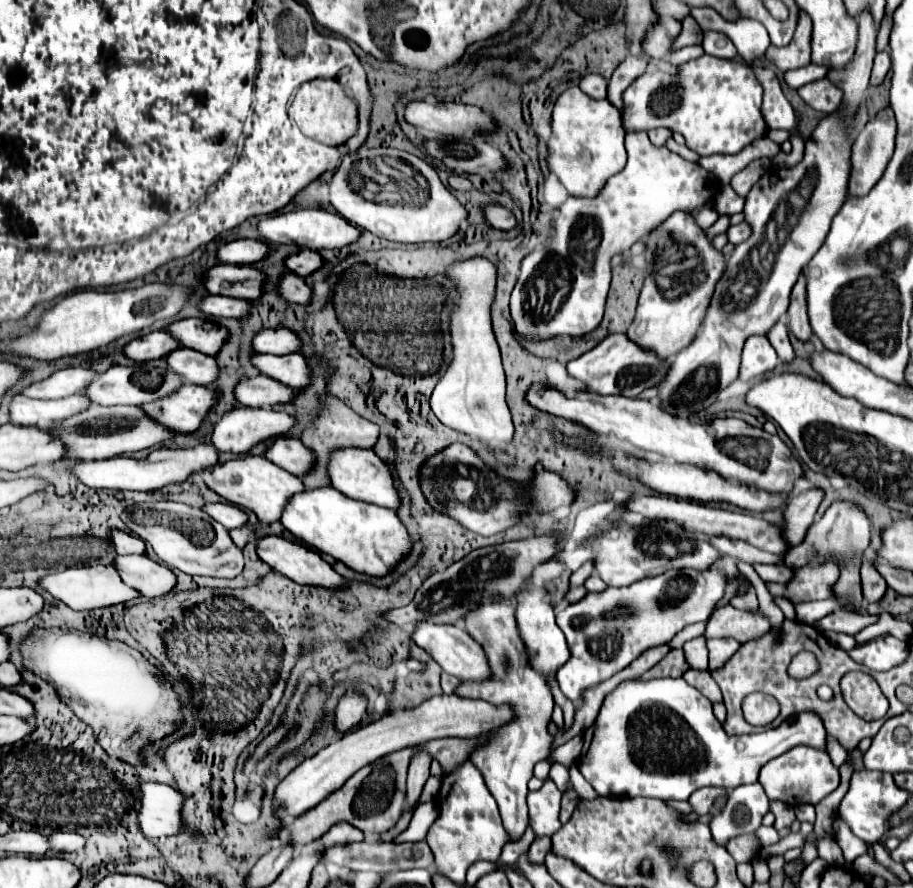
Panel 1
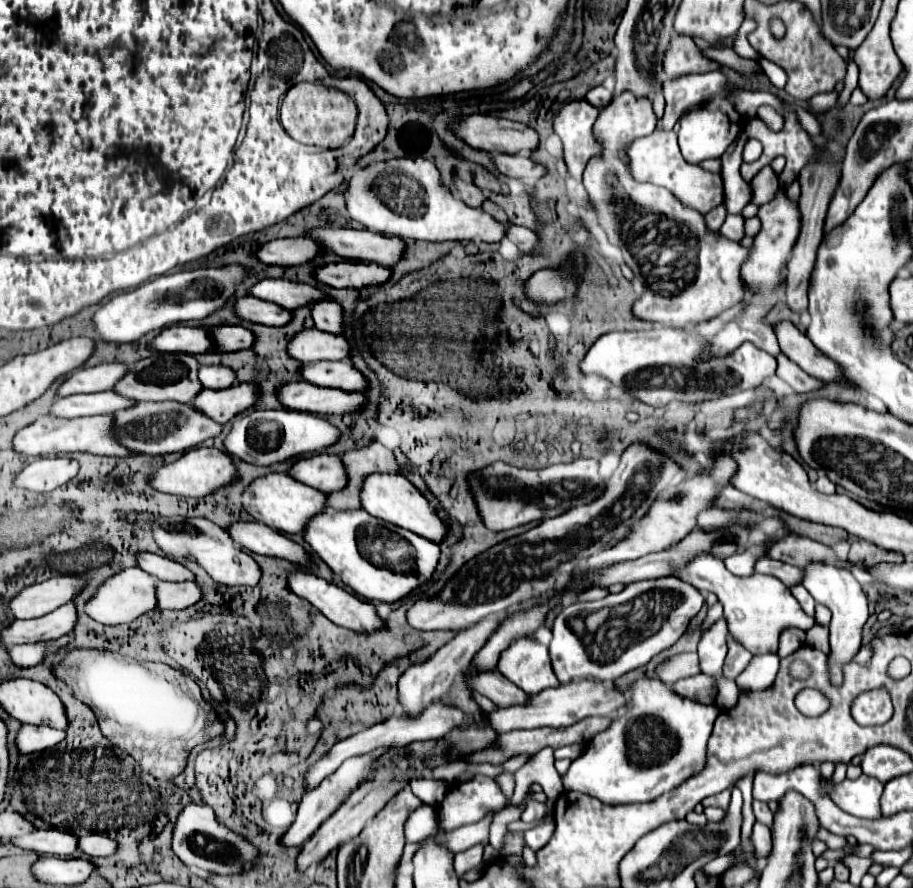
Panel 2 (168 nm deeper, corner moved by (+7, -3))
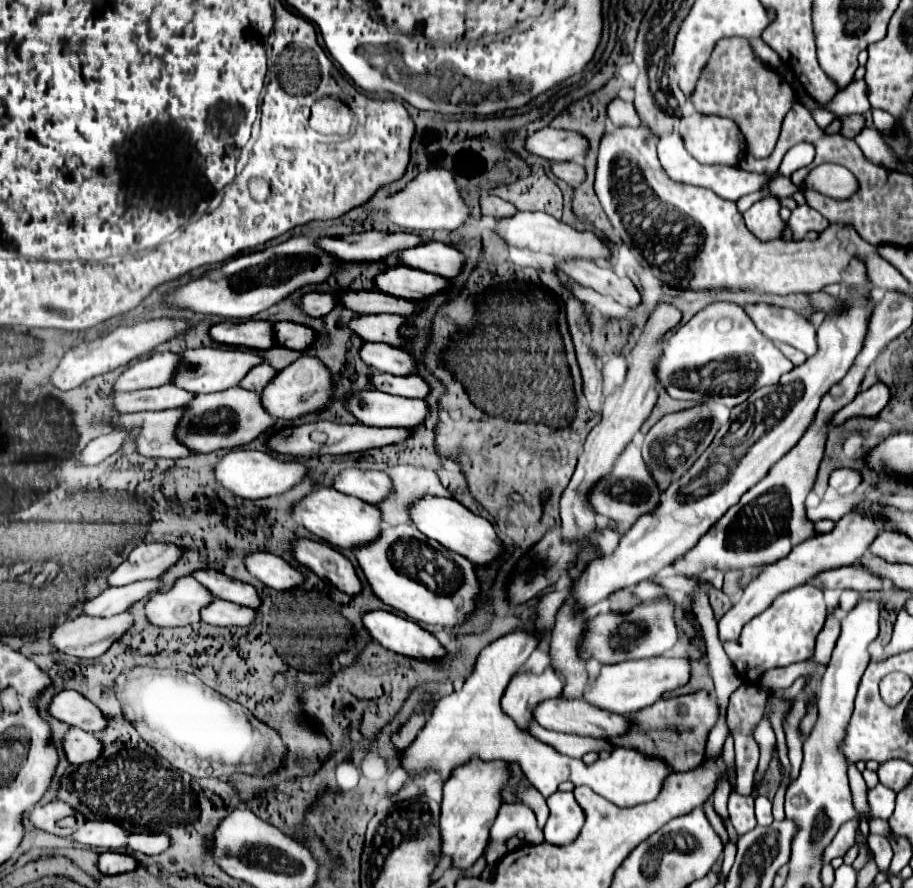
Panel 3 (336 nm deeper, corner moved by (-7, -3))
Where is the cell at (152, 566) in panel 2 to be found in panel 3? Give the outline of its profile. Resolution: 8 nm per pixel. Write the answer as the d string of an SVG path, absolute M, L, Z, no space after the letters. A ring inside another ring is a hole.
M214 570L192 572L192 576L200 584L204 584L204 588L208 588L210 594L216 596L216 598L224 598L224 600L230 600L230 602L236 602L236 604L242 604L242 606L248 606L248 608L260 606L258 594L256 594L254 586L250 586L250 584L244 584L240 580L234 580L226 574L214 572Z

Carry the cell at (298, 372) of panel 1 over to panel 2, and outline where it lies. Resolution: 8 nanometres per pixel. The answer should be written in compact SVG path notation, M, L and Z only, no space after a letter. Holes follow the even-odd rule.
M348 360L316 362L302 370L302 376L316 386L330 386L342 390L368 390L366 376Z

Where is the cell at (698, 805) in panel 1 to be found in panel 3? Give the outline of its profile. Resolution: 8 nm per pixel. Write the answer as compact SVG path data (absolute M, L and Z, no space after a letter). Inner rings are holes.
M743 683L736 691L732 693L728 704L728 727L734 732L734 744L736 744L736 764L738 766L746 766L746 772L738 772L736 778L736 786L734 792L742 794L742 796L750 796L752 794L752 778L758 766L758 744L752 738L752 728L762 720L762 712L764 712L764 704L766 704L766 696L768 692L762 690L756 684Z

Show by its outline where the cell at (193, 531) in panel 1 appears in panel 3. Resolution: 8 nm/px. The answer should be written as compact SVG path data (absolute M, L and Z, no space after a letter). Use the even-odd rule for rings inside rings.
M262 550L244 552L242 562L244 568L250 572L250 576L260 580L268 588L288 590L302 582L302 574L294 566L290 566L286 560L270 552L262 552Z

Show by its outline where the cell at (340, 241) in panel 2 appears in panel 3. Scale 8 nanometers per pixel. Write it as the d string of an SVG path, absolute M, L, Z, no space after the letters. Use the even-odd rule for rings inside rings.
M426 240L408 250L398 250L396 256L400 258L404 266L420 268L420 270L444 276L444 278L456 276L464 264L462 252L436 240Z

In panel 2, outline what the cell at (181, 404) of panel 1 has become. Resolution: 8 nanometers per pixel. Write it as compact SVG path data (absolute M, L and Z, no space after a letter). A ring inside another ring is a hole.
M236 382L224 390L204 388L198 394L198 400L192 402L196 410L202 410L206 416L216 418L220 424L228 424L240 412L252 408L260 398L260 388L254 382Z

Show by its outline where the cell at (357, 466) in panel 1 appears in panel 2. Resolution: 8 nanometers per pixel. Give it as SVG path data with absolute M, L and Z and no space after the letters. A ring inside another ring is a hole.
M372 474L364 480L362 488L362 508L394 526L402 526L426 540L432 540L436 544L444 542L450 534L450 524L438 514L438 510L430 504L430 500L404 476L404 474Z

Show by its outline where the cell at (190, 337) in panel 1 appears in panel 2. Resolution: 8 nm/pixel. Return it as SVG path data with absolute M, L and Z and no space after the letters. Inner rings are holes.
M244 326L210 328L210 336L214 338L218 352L234 352L234 350L252 348L252 344L256 340L256 336Z

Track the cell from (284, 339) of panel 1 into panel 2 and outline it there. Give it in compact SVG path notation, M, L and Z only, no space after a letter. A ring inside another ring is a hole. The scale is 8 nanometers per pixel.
M310 328L290 340L288 352L304 364L320 360L350 360L350 342L344 336Z

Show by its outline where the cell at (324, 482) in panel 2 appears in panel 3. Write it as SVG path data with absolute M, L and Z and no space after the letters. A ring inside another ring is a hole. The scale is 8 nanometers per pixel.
M348 468L334 476L332 488L362 498L364 502L376 504L390 492L390 480L384 472L378 470L360 470L360 468Z

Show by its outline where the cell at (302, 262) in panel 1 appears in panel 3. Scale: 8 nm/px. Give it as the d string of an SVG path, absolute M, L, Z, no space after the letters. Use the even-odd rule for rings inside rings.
M390 266L374 278L374 288L378 292L384 292L396 298L422 300L426 296L432 296L448 288L448 280L438 274L418 270L418 268Z

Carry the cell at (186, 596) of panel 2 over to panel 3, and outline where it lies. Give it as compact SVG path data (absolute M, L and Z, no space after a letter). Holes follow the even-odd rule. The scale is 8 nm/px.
M212 598L208 606L204 606L200 616L204 622L214 624L214 626L246 626L254 622L252 608L232 604L228 600L218 600L218 598Z

